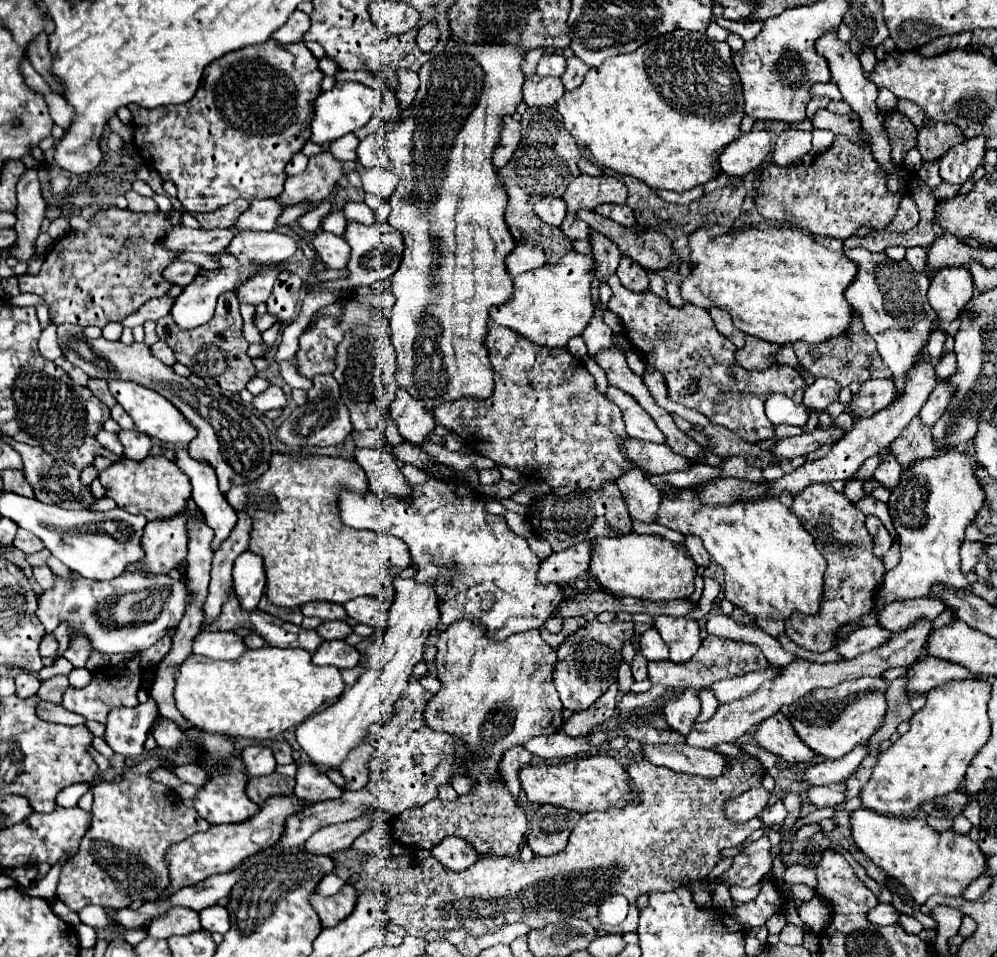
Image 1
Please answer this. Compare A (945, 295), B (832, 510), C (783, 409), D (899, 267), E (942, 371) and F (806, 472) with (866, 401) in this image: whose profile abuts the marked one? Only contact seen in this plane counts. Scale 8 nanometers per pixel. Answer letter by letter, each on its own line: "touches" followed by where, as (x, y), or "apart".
A: apart
B: apart
C: apart
D: touches (893, 385)
E: apart
F: touches (877, 412)

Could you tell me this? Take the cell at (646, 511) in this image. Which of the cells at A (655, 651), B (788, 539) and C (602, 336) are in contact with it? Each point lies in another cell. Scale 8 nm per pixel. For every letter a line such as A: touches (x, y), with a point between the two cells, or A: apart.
A: apart
B: touches (658, 508)
C: apart

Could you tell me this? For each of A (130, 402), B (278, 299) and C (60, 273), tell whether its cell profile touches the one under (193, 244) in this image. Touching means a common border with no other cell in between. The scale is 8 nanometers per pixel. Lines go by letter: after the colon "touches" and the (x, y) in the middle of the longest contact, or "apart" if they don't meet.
A: apart
B: apart
C: touches (165, 235)

